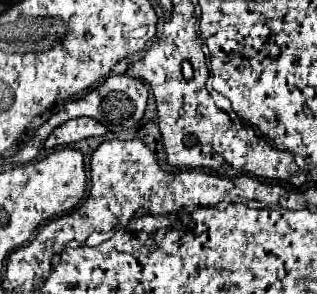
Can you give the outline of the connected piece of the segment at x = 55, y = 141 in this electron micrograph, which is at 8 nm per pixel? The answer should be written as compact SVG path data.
M73 118L63 122L63 126L57 126L47 142L45 148L57 148L63 144L71 144L83 138L91 138L91 136L103 136L107 132L107 128L99 122L95 122L95 118Z

